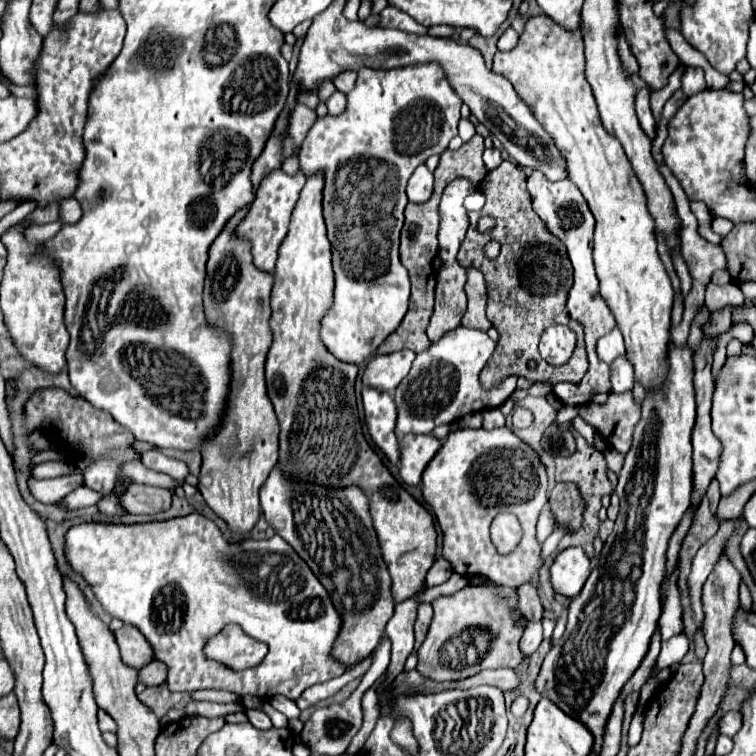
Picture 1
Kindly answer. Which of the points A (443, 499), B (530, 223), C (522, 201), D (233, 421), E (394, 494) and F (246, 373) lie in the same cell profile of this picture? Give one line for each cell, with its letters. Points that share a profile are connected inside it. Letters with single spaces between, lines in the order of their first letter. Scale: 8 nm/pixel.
A
B C
D F
E

